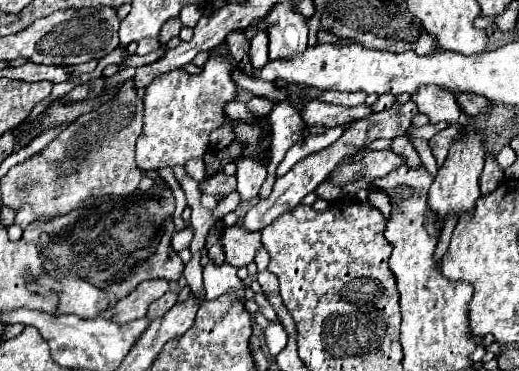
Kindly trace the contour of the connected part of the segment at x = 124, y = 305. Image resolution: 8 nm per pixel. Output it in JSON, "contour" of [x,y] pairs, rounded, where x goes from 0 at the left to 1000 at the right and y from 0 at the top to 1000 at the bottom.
{"contour":[[[285,755],[266,765],[266,776],[254,792],[224,814],[216,863],[239,873],[262,857],[277,857],[285,825],[297,809],[304,809],[316,787],[324,787],[324,776],[328,776],[328,755]]]}

